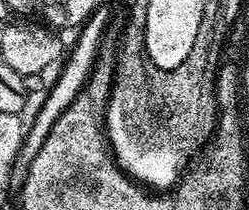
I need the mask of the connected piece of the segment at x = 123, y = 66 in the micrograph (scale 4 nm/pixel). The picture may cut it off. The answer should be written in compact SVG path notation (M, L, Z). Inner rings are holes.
M124 36L118 51L118 65L115 72L114 87L110 101L107 102L104 130L107 133L108 146L115 161L124 175L135 182L155 191L170 190L181 178L183 169L188 165L195 152L210 142L218 124L218 95L215 85L218 80L218 68L222 58L222 49L217 43L209 43L203 51L194 52L190 59L176 63L174 69L159 71L158 74L147 67L142 70L142 50L140 42ZM143 83L143 89L135 87Z

